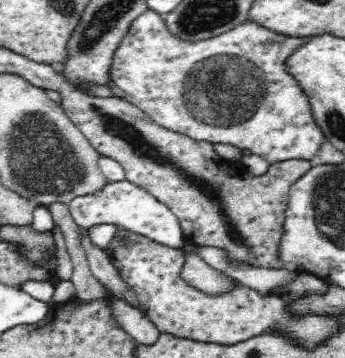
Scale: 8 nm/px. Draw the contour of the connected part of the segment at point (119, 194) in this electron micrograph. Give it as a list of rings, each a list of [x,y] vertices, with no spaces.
[[[129,180],[123,182],[109,182],[101,192],[89,194],[89,196],[77,196],[69,202],[69,212],[73,220],[83,228],[89,230],[95,224],[113,224],[115,228],[123,228],[127,232],[145,236],[153,242],[159,242],[169,248],[181,248],[185,246],[185,236],[179,224],[179,218],[173,214],[173,210],[159,202],[155,196],[151,196],[141,186],[135,186]]]

